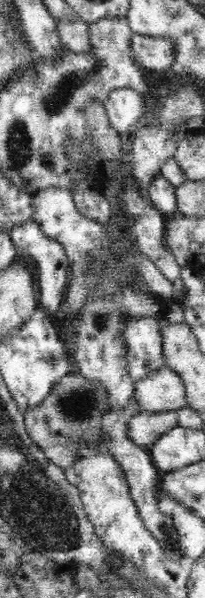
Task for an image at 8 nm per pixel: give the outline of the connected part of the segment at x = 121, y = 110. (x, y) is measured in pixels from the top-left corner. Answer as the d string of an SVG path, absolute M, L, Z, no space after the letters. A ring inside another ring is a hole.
M117 88L108 94L104 105L111 128L122 134L128 132L128 126L136 124L146 112L144 98L131 88Z

